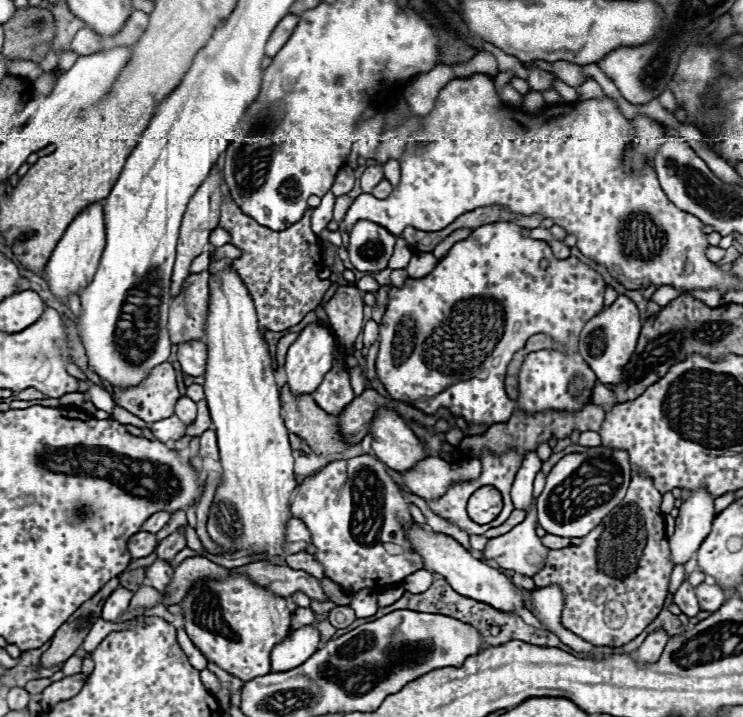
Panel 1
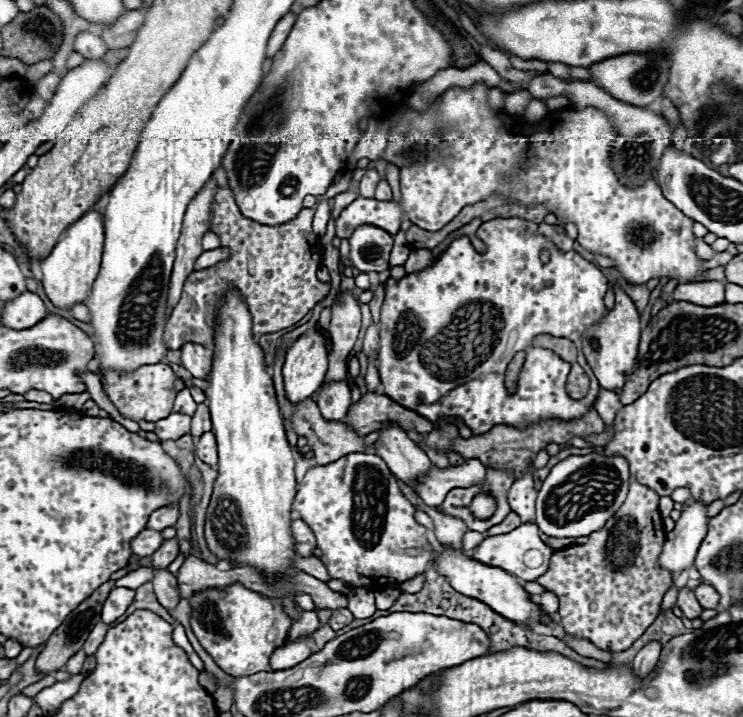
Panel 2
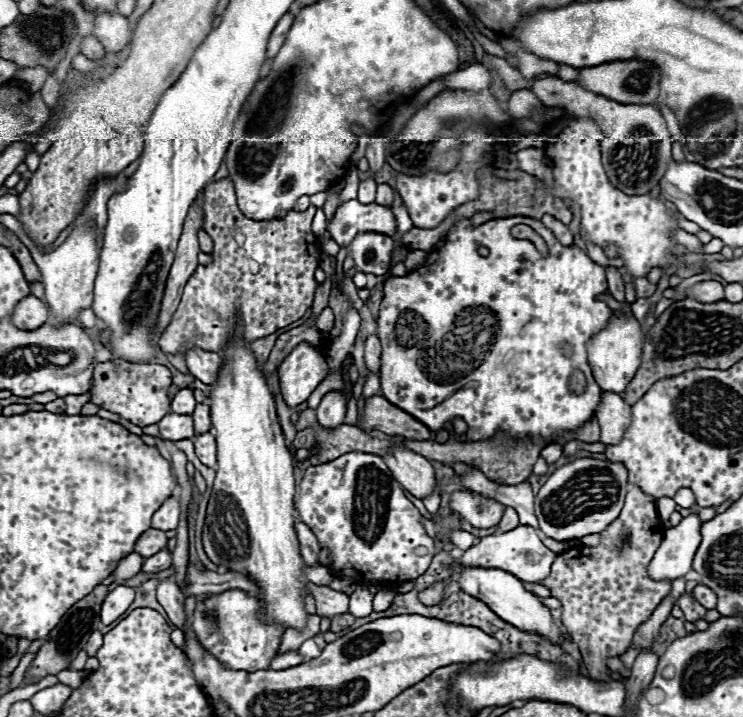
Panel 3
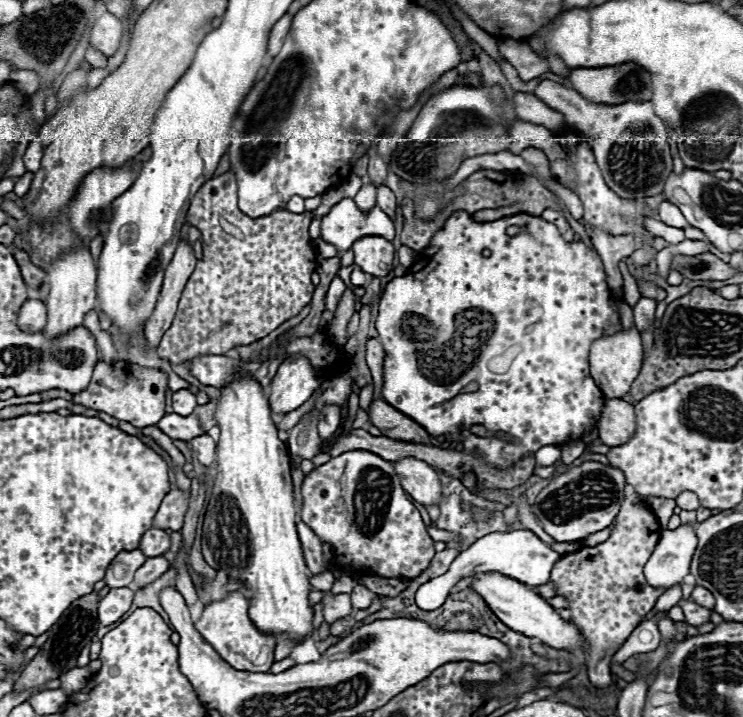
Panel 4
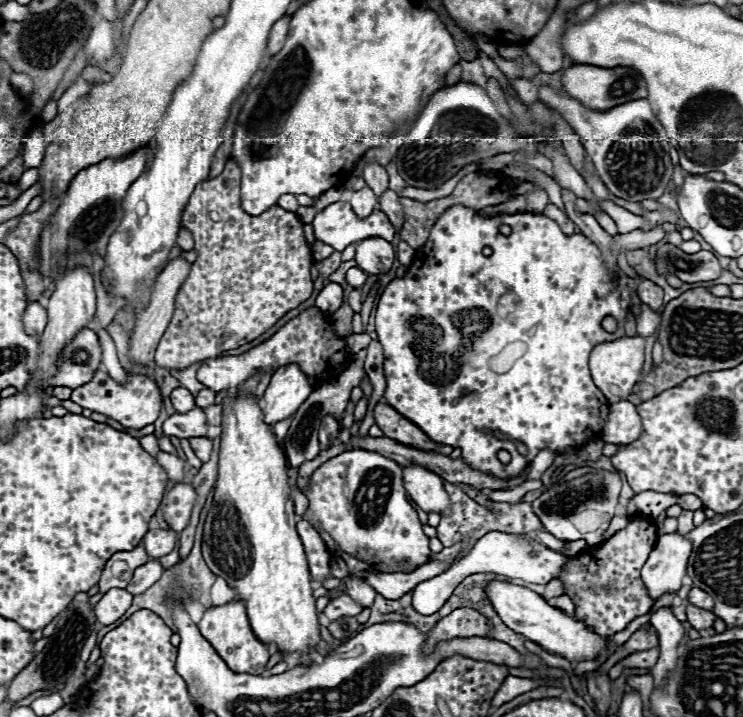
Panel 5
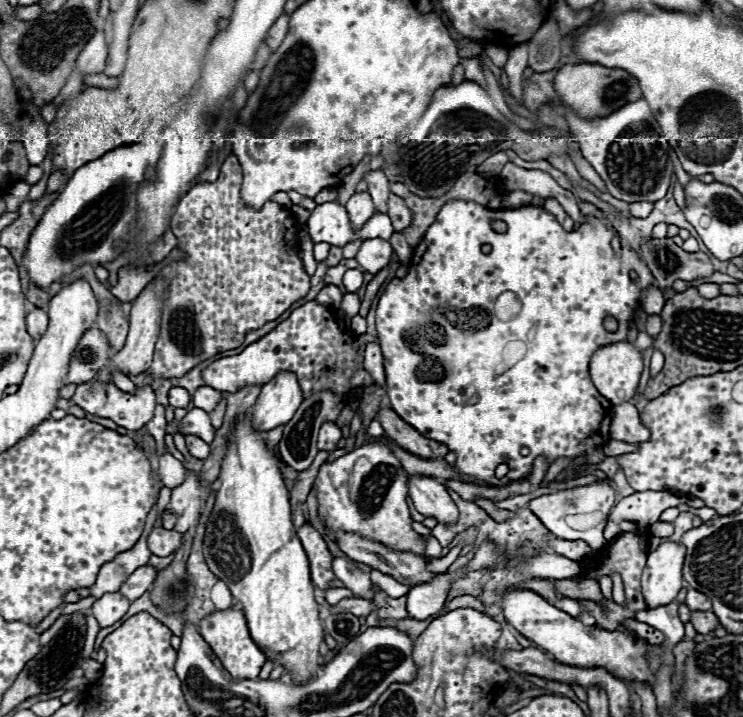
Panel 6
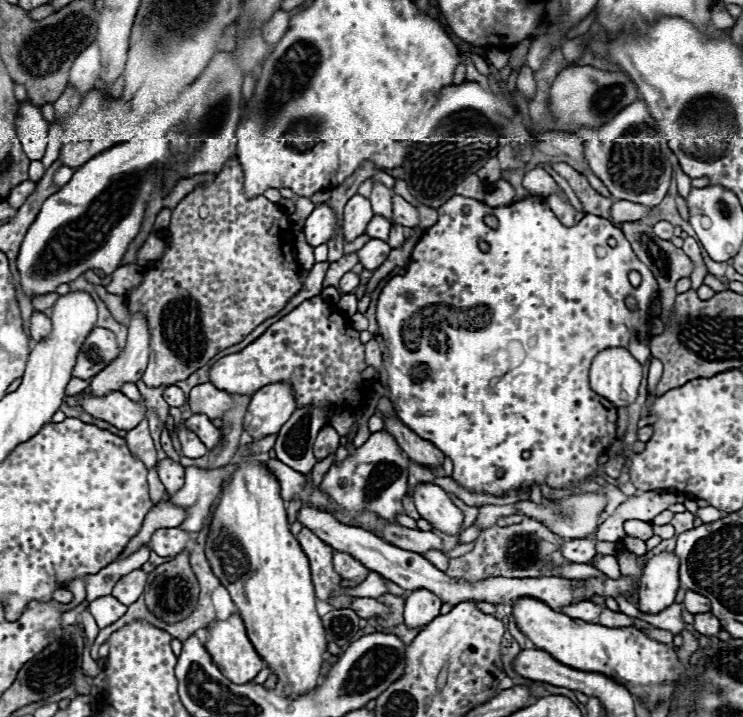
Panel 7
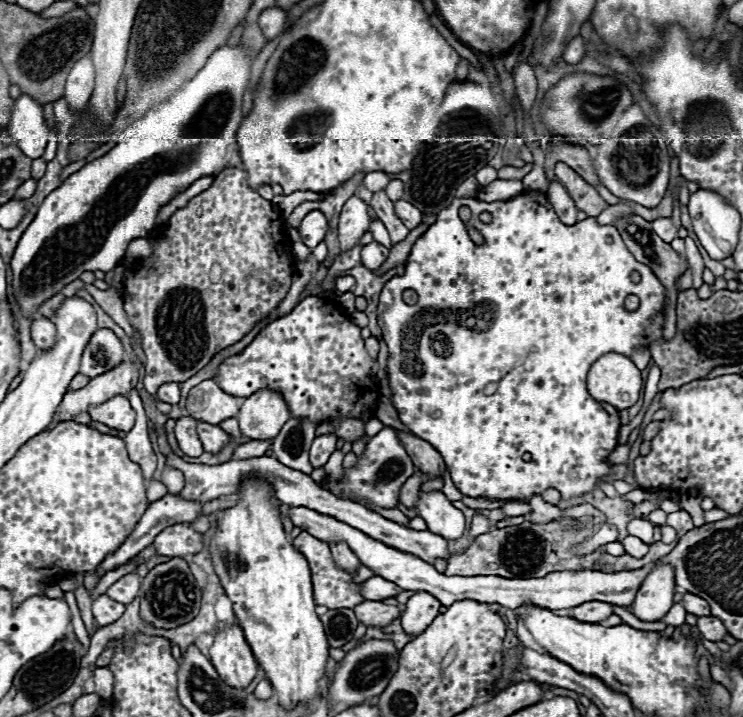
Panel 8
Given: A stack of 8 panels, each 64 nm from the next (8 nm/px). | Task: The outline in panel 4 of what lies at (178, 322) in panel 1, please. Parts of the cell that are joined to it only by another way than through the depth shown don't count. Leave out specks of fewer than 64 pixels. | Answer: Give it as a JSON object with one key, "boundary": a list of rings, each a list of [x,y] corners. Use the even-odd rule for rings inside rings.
{"boundary":[[[232,172],[208,180],[192,198],[186,216],[186,222],[202,232],[204,258],[198,260],[196,270],[192,272],[182,292],[174,322],[158,344],[160,358],[178,364],[178,362],[188,362],[194,356],[202,354],[224,354],[230,348],[246,346],[268,336],[272,330],[276,330],[278,326],[300,314],[300,310],[310,304],[314,292],[310,276],[316,270],[316,248],[308,234],[310,220],[312,220],[310,210],[306,210],[304,214],[276,210],[270,216],[248,218],[238,210],[238,188]],[[224,224],[226,226],[232,224],[234,228],[238,228],[240,230],[238,236],[230,234],[230,230]]]}

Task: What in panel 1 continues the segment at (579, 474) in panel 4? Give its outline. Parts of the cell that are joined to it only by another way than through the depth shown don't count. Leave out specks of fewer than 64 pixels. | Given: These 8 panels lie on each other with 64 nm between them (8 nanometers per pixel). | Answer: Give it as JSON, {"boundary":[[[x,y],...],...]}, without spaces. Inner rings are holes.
{"boundary":[[[592,446],[586,452],[566,454],[548,474],[546,488],[538,498],[538,522],[548,534],[562,538],[582,538],[602,518],[620,504],[630,484],[628,452]]]}

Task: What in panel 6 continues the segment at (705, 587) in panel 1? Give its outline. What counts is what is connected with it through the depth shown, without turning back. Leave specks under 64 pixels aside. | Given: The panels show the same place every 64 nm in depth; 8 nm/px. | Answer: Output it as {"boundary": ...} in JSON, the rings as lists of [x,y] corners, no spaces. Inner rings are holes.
{"boundary":[[[690,588],[686,596],[686,606],[690,610],[712,610],[712,600],[708,600],[708,596],[704,596],[702,592],[696,592],[694,588]]]}

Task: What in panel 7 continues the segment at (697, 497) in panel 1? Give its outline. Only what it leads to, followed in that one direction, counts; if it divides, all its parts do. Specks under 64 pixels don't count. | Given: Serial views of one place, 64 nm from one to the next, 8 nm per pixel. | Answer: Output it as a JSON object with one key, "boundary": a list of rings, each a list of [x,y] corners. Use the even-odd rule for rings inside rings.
{"boundary":[[[660,552],[652,556],[640,578],[640,610],[646,614],[656,614],[670,604],[674,604],[676,592],[680,588],[678,578],[680,558],[674,552]]]}

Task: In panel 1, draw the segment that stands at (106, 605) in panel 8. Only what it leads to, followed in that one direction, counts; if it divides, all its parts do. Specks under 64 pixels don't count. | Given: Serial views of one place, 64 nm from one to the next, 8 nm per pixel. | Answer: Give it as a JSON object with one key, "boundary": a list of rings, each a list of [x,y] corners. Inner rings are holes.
{"boundary":[[[118,586],[108,598],[106,598],[106,604],[102,608],[102,618],[104,620],[116,620],[130,604],[130,598],[132,598],[132,592]]]}

